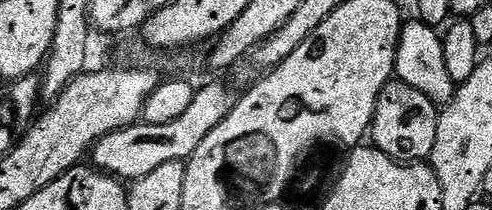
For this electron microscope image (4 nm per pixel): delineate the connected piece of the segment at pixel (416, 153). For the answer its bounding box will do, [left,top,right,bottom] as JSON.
[370,79,440,163]

